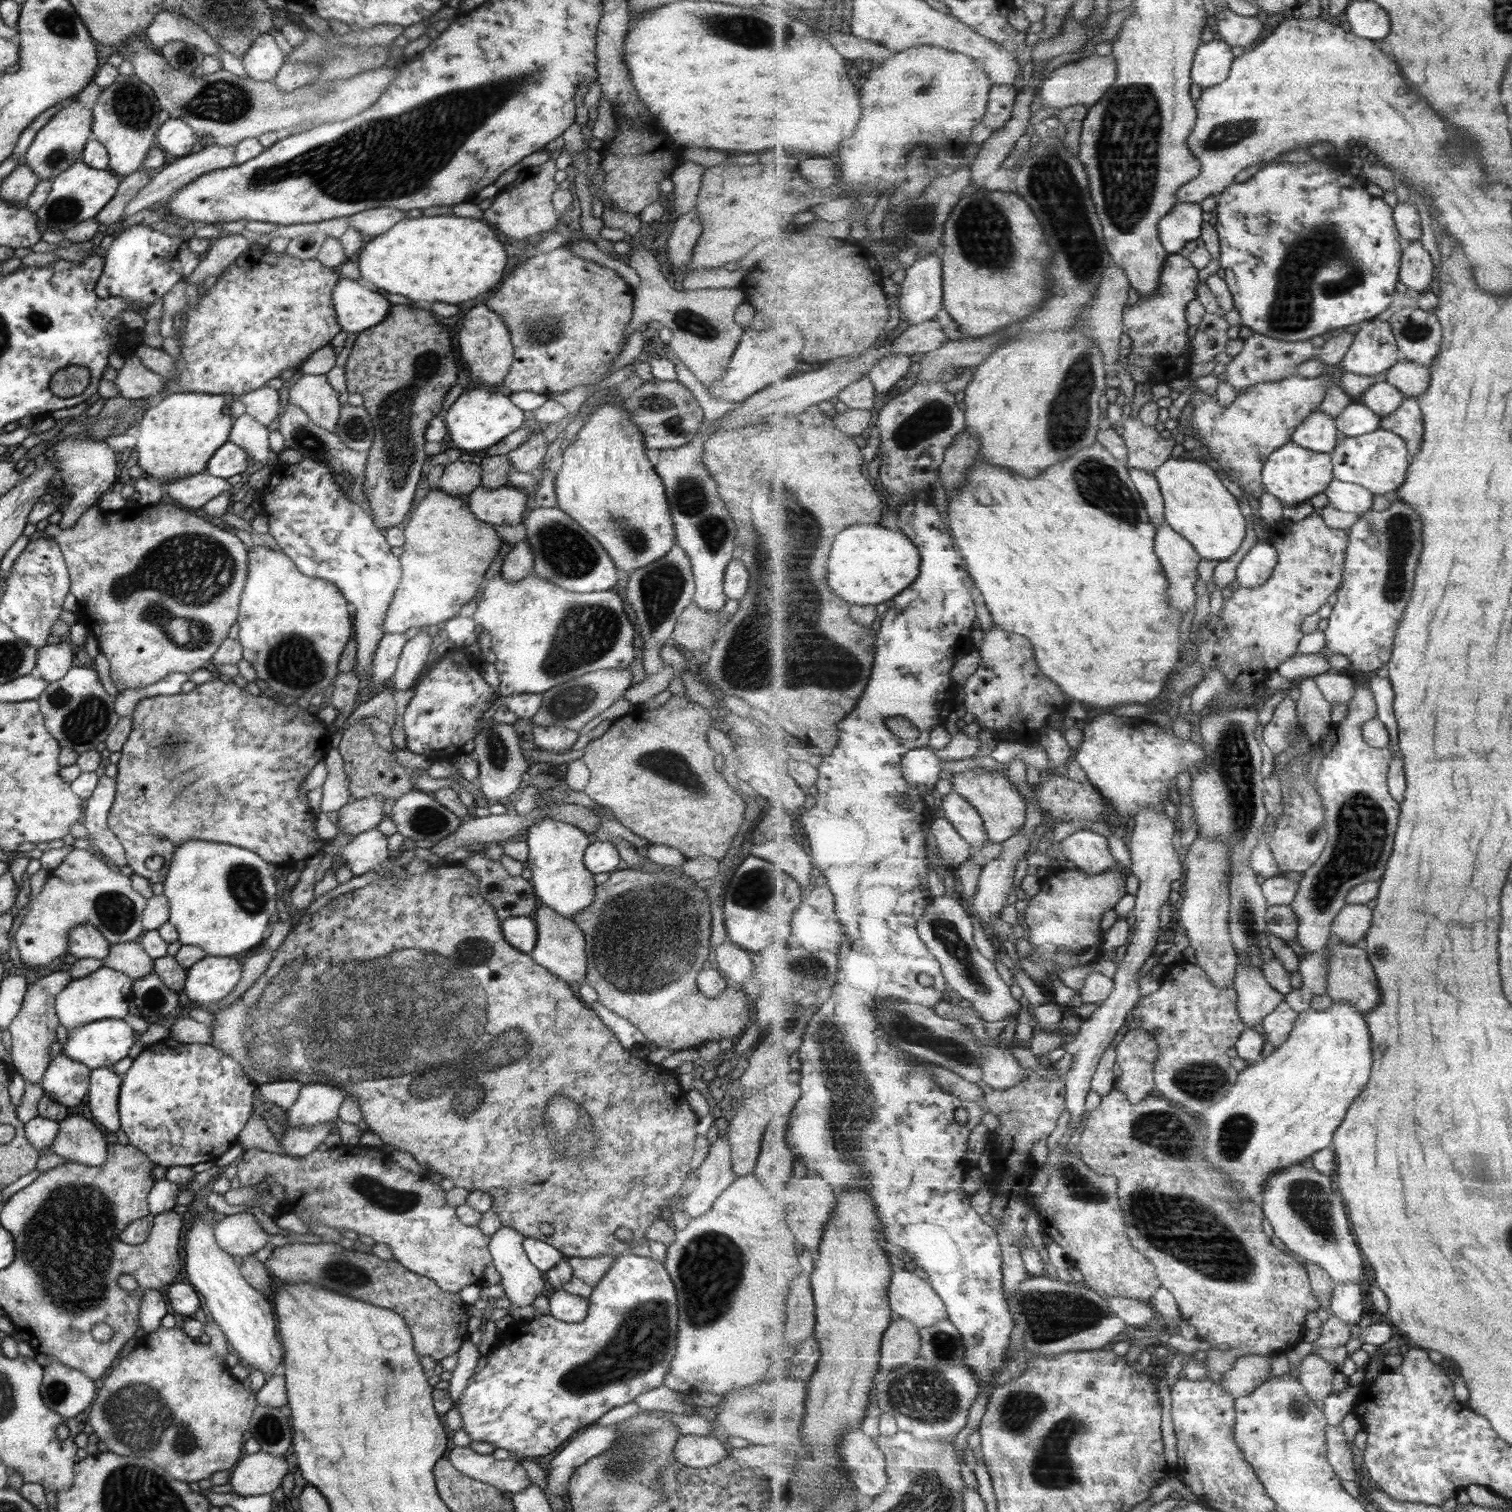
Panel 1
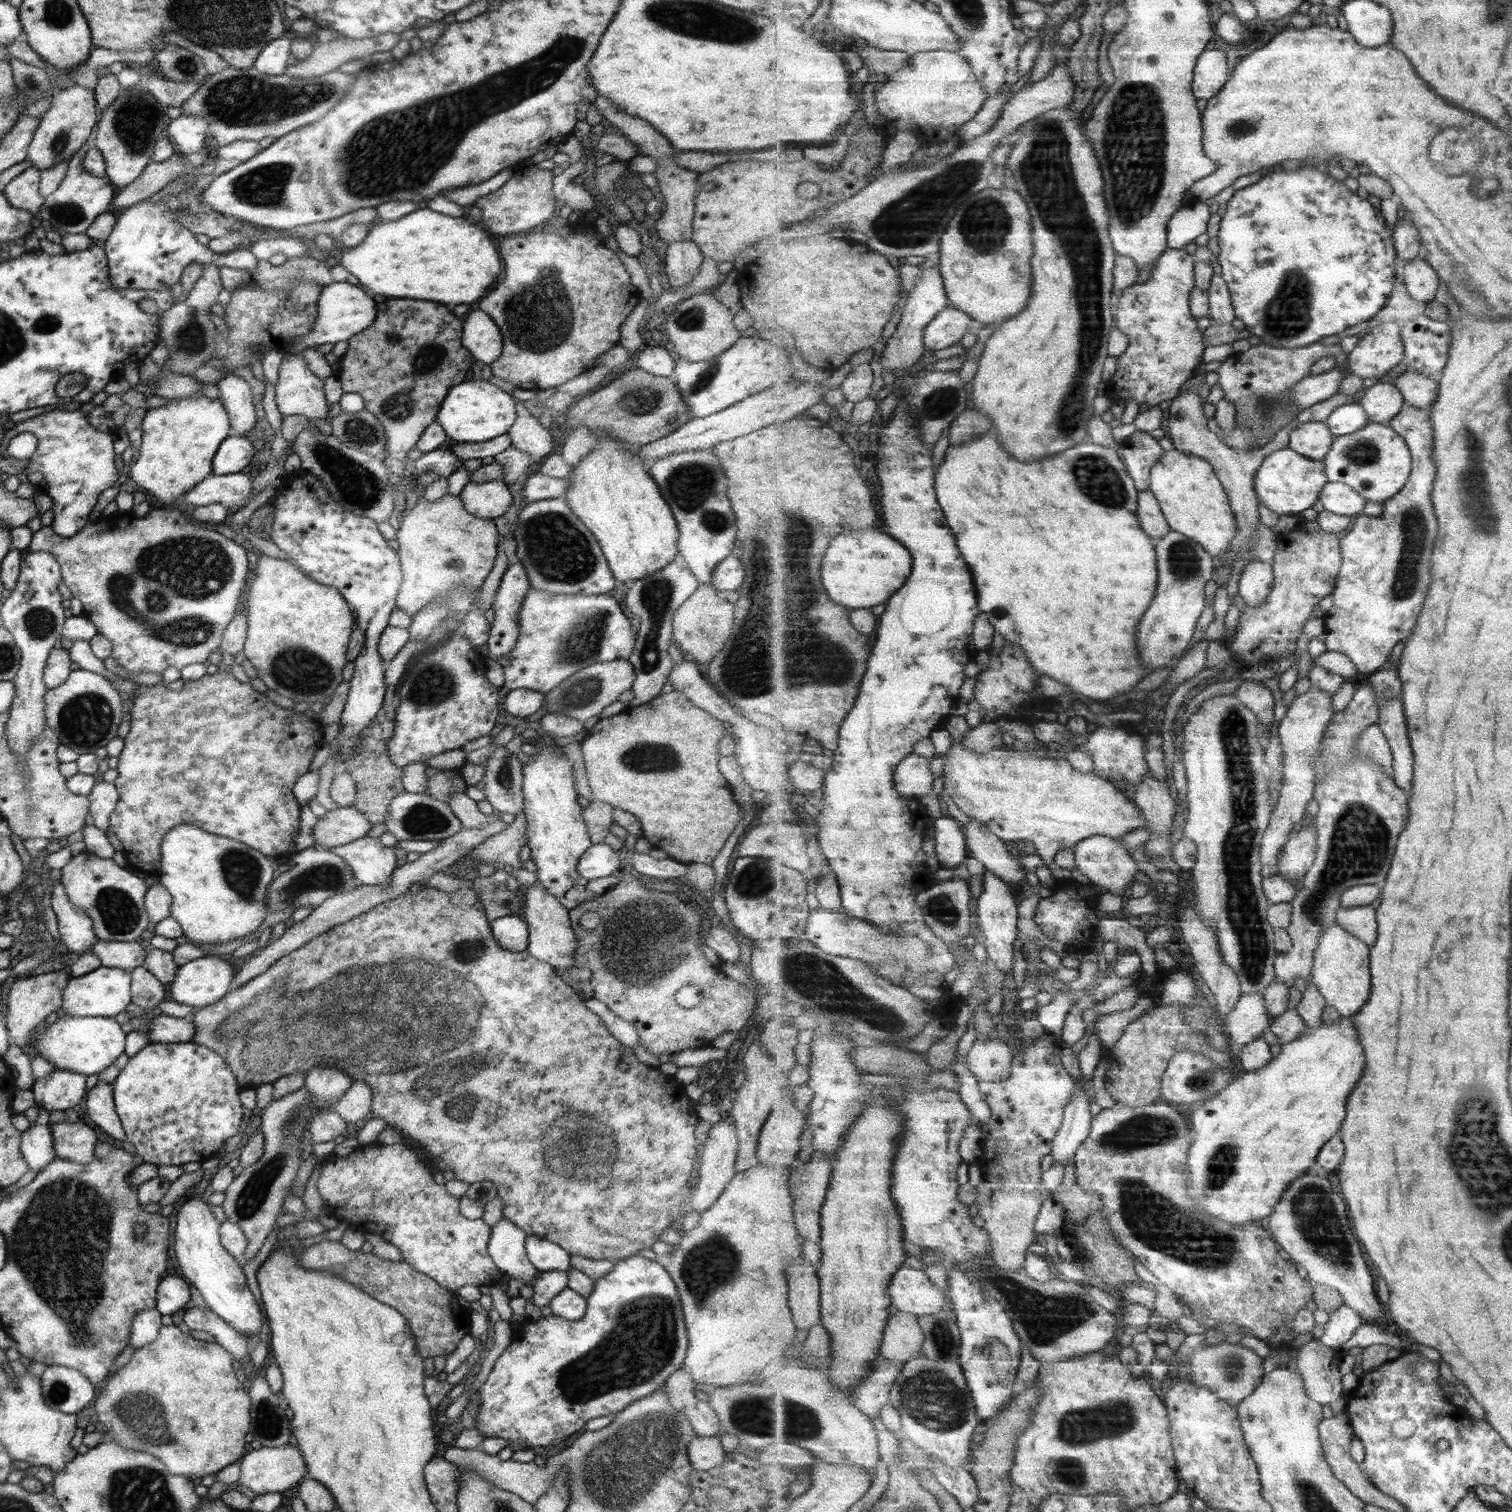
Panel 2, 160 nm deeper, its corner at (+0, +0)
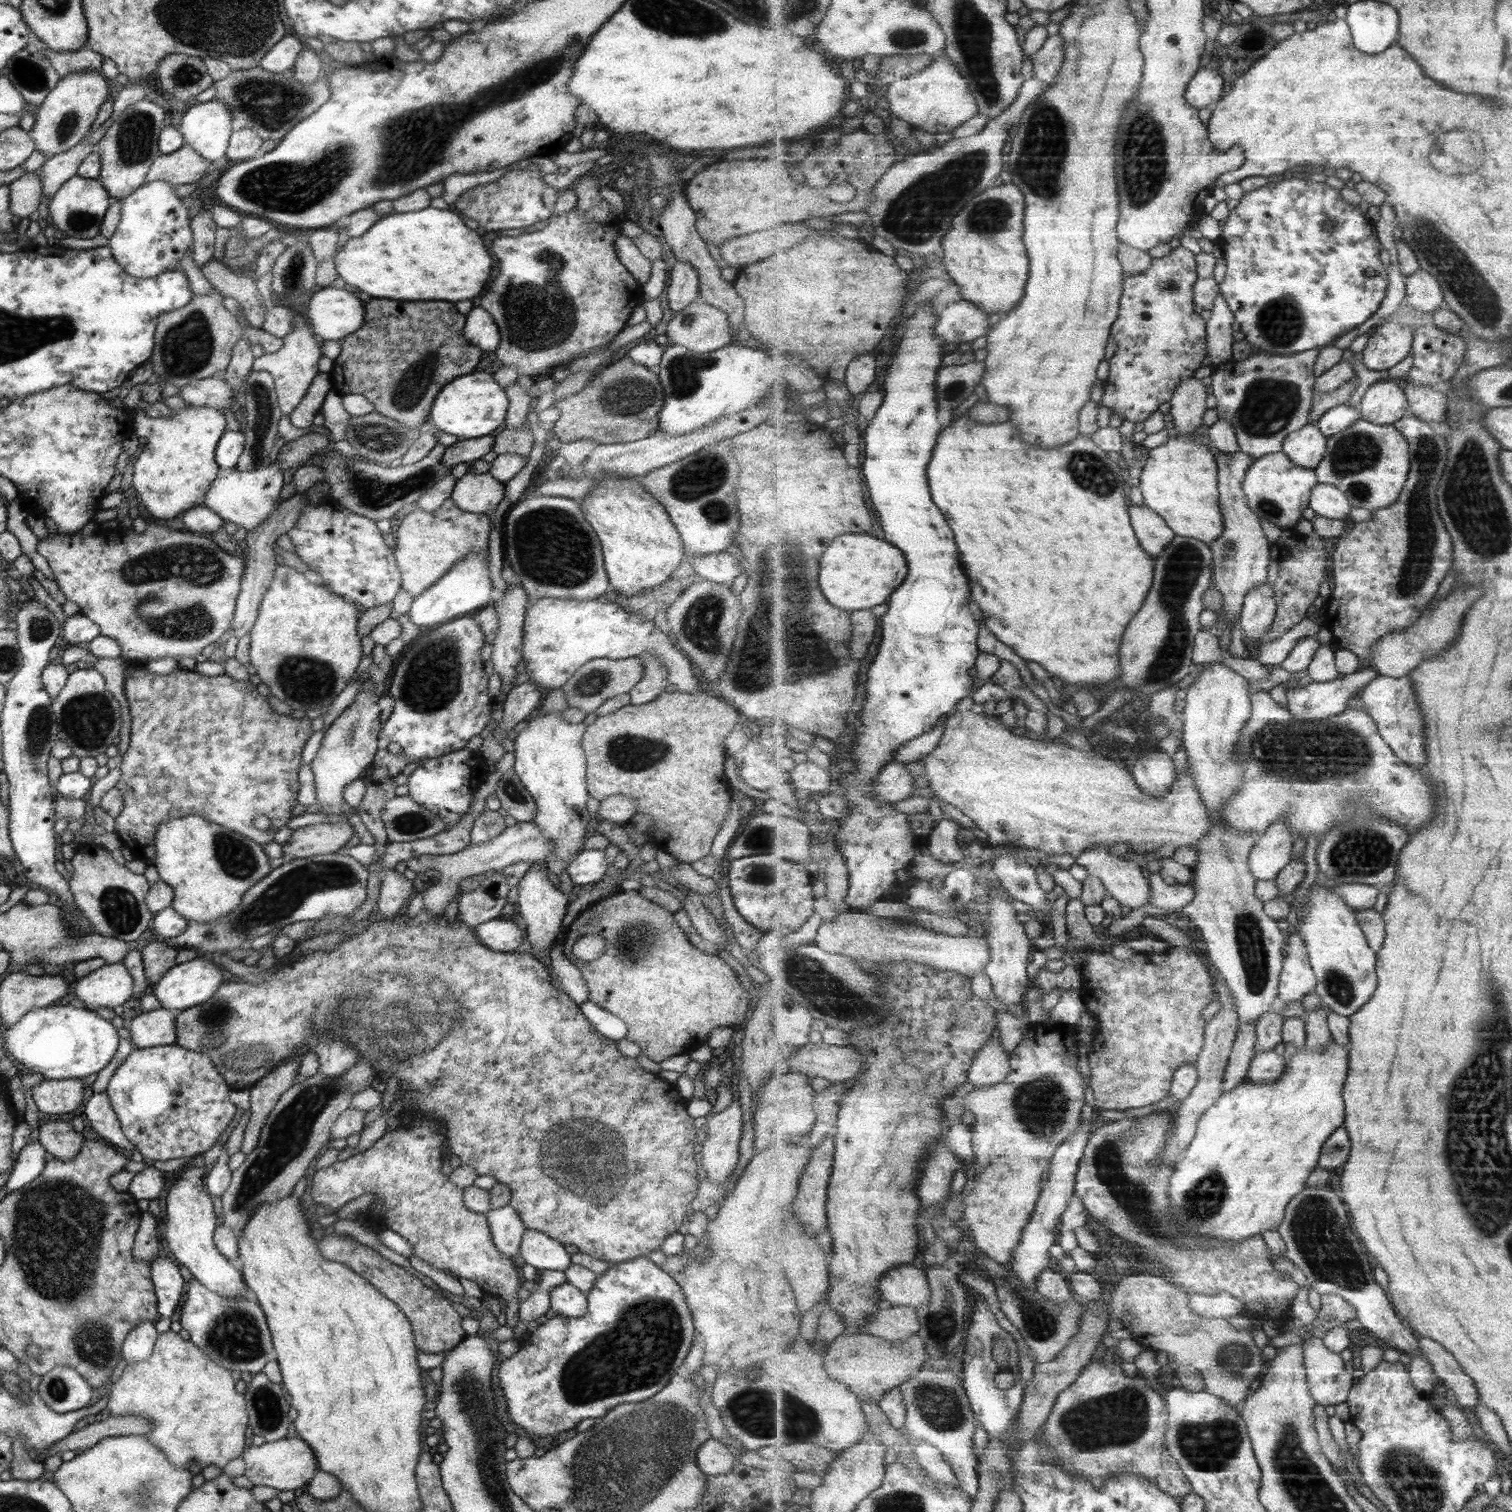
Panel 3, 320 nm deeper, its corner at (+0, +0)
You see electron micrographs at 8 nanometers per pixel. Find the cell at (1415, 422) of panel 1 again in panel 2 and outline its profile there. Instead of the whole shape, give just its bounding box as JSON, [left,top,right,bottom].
[1324,404,1439,674]

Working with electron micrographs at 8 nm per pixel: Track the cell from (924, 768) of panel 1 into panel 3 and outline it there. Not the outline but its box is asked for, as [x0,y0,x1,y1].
[874,761,915,802]

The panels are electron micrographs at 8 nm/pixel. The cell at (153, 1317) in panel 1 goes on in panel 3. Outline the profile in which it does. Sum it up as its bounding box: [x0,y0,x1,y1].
[121,1321,158,1365]

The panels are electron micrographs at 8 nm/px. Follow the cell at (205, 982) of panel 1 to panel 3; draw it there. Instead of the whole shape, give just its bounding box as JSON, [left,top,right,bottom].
[152,955,224,1011]

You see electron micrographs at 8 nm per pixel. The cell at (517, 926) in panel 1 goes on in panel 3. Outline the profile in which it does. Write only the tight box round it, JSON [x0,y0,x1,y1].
[473,918,523,953]

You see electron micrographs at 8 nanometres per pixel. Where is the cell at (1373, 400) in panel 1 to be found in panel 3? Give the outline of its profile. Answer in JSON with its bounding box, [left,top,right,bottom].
[1359,380,1410,425]

